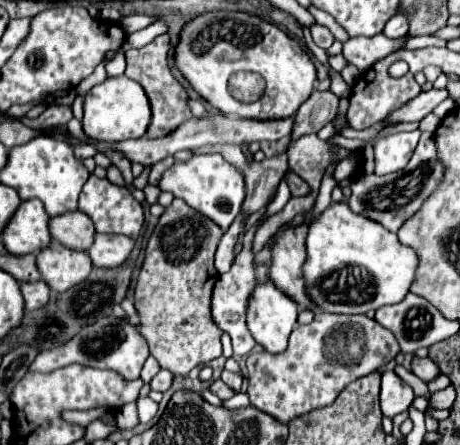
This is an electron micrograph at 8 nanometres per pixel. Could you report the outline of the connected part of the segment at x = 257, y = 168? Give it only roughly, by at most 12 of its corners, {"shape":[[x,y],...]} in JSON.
{"shape":[[203,147],[245,175],[243,213],[261,211],[289,169],[285,155],[249,161],[241,147]]}

